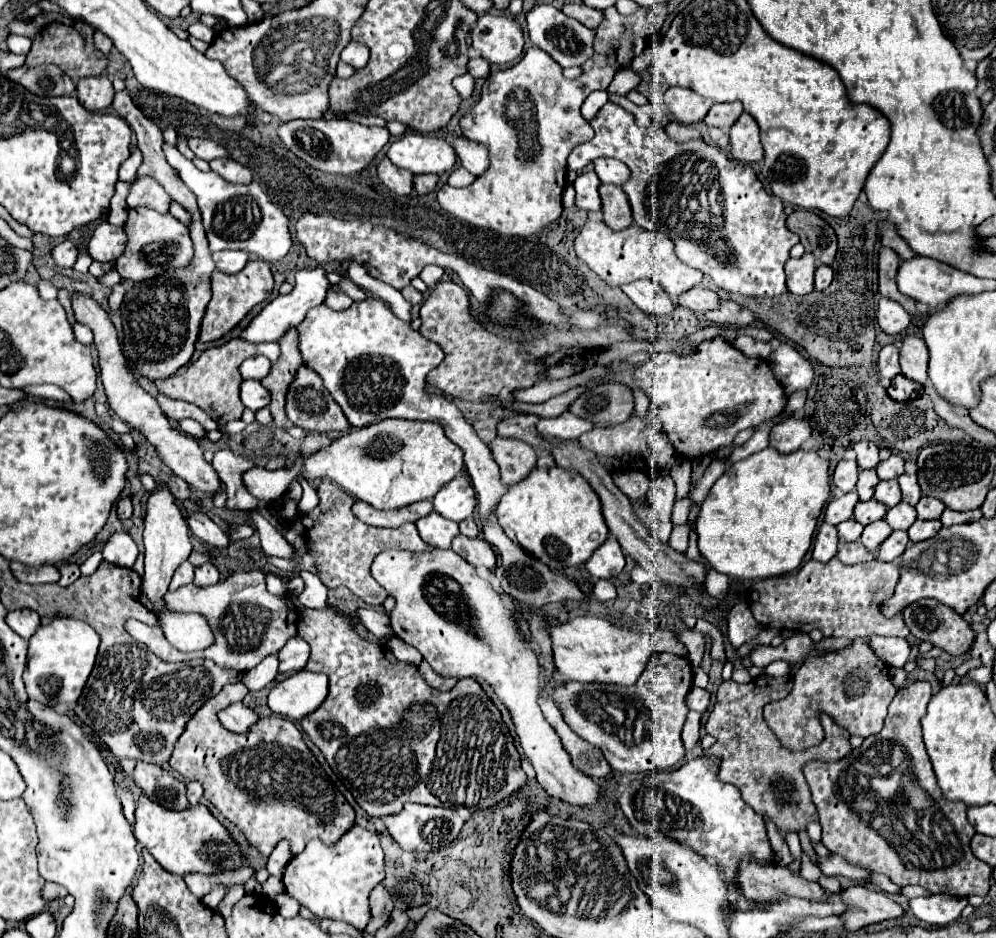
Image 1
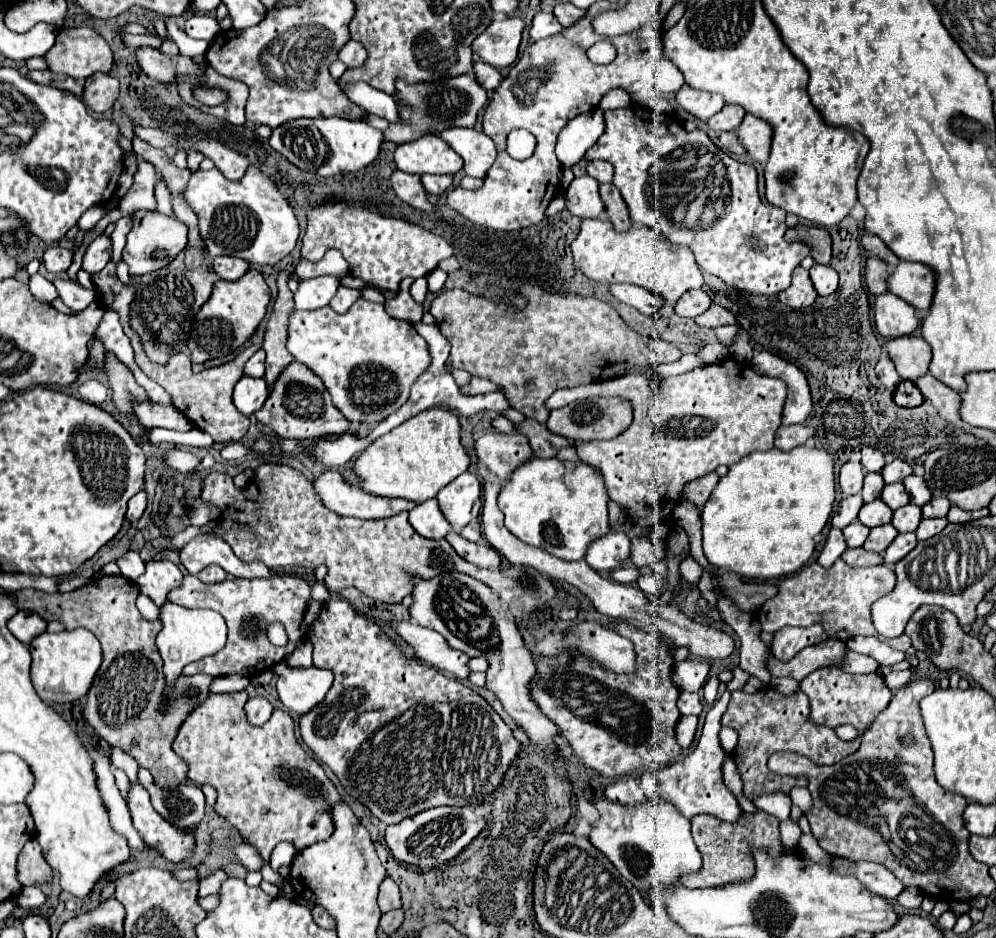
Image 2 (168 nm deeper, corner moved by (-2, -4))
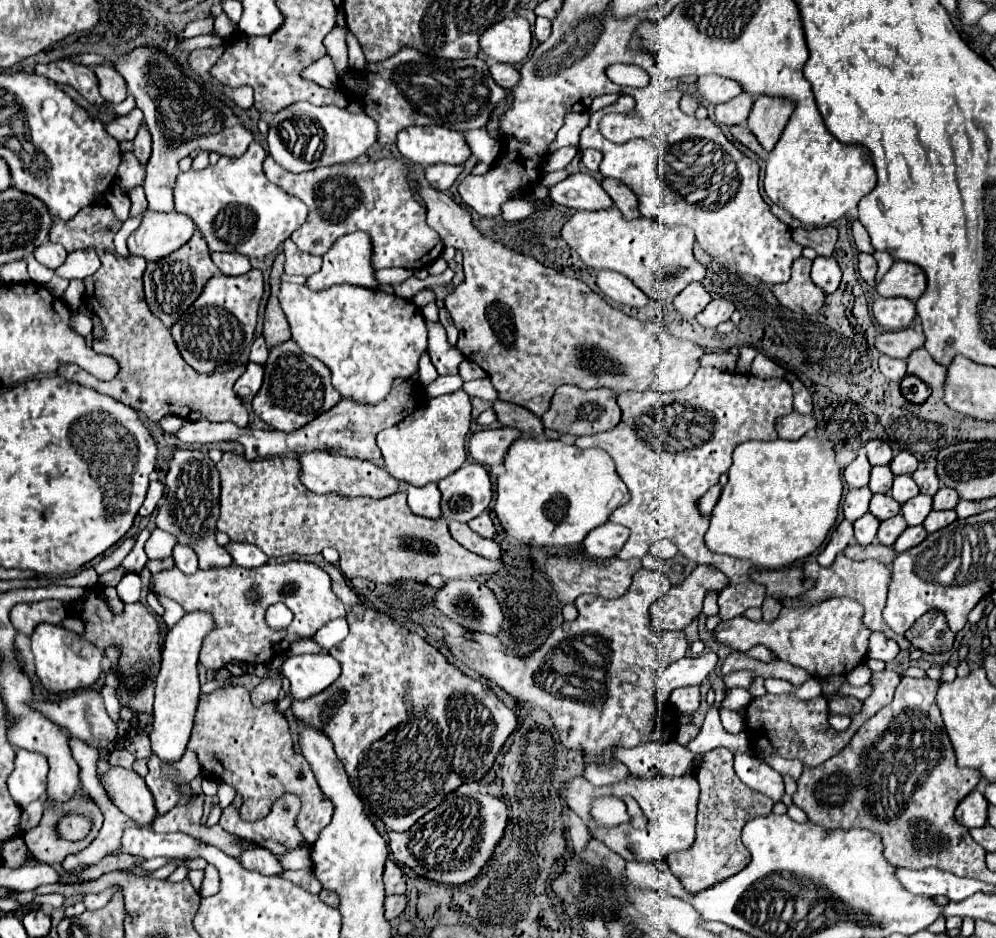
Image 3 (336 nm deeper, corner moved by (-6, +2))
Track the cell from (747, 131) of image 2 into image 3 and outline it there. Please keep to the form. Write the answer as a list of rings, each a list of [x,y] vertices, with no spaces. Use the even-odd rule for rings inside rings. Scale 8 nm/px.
[[[759,96],[755,100],[747,122],[749,122],[749,130],[757,136],[757,140],[767,152],[775,148],[793,110],[795,110],[795,102],[789,98]]]

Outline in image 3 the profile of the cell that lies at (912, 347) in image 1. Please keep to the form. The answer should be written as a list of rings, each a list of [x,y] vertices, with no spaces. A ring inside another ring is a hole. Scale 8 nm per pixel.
[[[903,328],[897,332],[881,332],[875,338],[875,348],[891,358],[907,358],[913,350],[921,348],[925,336],[913,328]]]

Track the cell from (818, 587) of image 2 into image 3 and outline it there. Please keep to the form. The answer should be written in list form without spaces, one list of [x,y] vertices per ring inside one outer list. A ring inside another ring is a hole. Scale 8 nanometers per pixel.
[[[837,556],[837,560],[829,566],[829,568],[823,568],[819,566],[817,562],[811,562],[811,564],[805,564],[805,574],[815,578],[817,584],[813,590],[809,590],[807,594],[801,596],[801,600],[785,600],[783,606],[803,606],[803,604],[819,604],[831,596],[851,596],[855,598],[863,608],[865,608],[865,616],[863,616],[863,622],[867,624],[867,628],[871,628],[873,632],[883,632],[885,636],[893,638],[901,650],[909,650],[909,640],[901,634],[895,634],[883,620],[881,612],[885,608],[885,602],[887,602],[887,586],[889,586],[889,580],[891,580],[891,570],[877,562],[877,560],[861,560],[861,562],[855,562],[855,560],[849,560],[847,556]]]

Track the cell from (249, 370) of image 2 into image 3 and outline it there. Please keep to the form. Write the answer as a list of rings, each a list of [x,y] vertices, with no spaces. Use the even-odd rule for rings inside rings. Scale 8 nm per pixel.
[[[263,336],[255,338],[255,342],[253,342],[253,346],[251,346],[251,356],[249,356],[249,360],[251,360],[251,362],[257,362],[257,364],[265,364],[267,354],[269,354],[269,348],[267,348],[267,344],[265,344],[265,338],[263,338]]]

